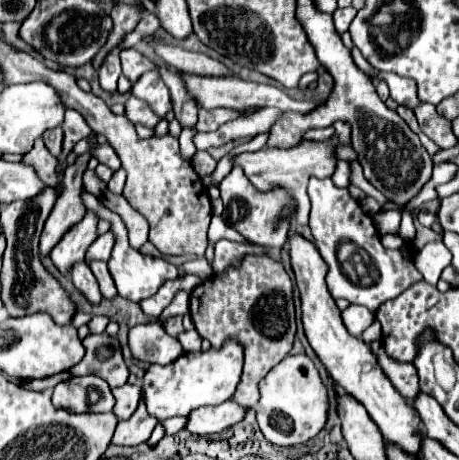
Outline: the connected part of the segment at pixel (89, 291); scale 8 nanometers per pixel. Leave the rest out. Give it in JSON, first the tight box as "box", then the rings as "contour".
{"box":[71,261,101,305],"contour":[[[81,261],[77,263],[73,269],[71,269],[71,279],[73,279],[73,285],[83,293],[83,297],[91,303],[91,305],[99,305],[101,303],[101,293],[99,293],[99,285],[97,285],[97,279],[93,277],[91,269]]]}

